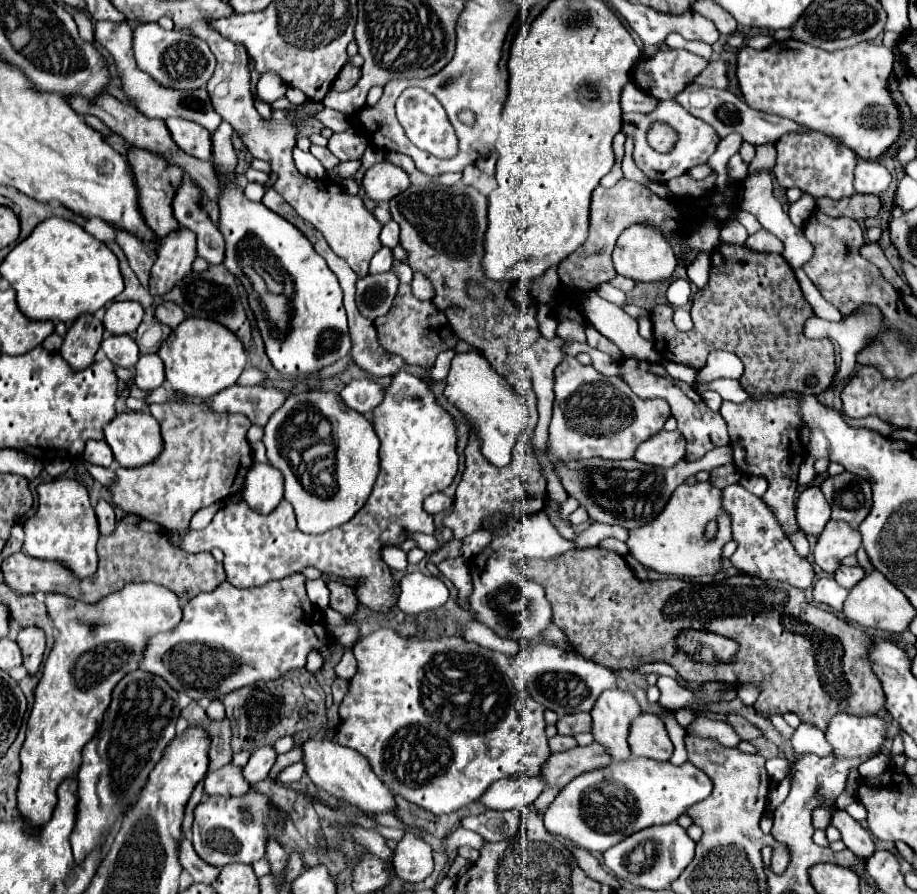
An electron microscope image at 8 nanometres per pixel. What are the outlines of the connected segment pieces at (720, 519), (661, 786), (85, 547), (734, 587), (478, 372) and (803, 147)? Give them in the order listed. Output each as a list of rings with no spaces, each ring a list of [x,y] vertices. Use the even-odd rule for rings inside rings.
[[[706,483],[682,485],[670,497],[670,503],[664,507],[662,515],[654,519],[654,523],[630,531],[630,539],[626,541],[630,553],[644,565],[664,575],[680,575],[680,577],[698,577],[698,575],[714,575],[722,569],[722,547],[732,539],[730,515],[722,509],[722,491]],[[716,521],[718,535],[714,541],[704,539],[704,527]]]
[[[646,757],[612,761],[610,767],[582,773],[570,781],[546,809],[544,825],[552,835],[570,839],[588,851],[604,853],[636,831],[676,821],[690,805],[706,799],[710,791],[710,777],[692,763],[672,765]]]
[[[60,477],[48,483],[40,483],[36,491],[40,497],[40,505],[38,513],[24,523],[24,553],[34,559],[58,561],[64,567],[68,567],[78,579],[94,575],[98,567],[96,543],[100,531],[86,487],[80,485],[76,479]]]
[[[602,547],[570,549],[554,559],[522,559],[518,563],[518,573],[522,573],[524,579],[532,577],[532,581],[546,589],[546,599],[550,601],[554,613],[552,621],[564,631],[568,643],[582,653],[582,657],[594,659],[608,669],[634,669],[646,663],[662,661],[672,665],[688,681],[720,681],[735,686],[754,683],[760,689],[754,704],[760,715],[782,715],[792,711],[802,721],[810,721],[822,731],[826,729],[830,715],[836,715],[838,711],[846,711],[850,715],[876,715],[884,709],[884,691],[868,661],[870,639],[838,615],[816,605],[812,605],[810,625],[810,603],[804,591],[788,583],[762,581],[750,575],[734,575],[718,583],[694,583],[682,579],[640,581],[624,557]],[[686,629],[710,631],[736,641],[736,657],[728,663],[728,667],[708,667],[678,649],[678,635]]]
[[[478,351],[456,353],[446,383],[448,385],[444,395],[448,401],[454,403],[468,417],[472,429],[482,435],[482,453],[486,459],[490,459],[490,463],[496,467],[510,463],[512,447],[528,421],[528,409],[514,393],[514,389],[490,367],[490,363]]]
[[[808,131],[798,135],[784,135],[778,143],[778,161],[774,167],[774,175],[784,189],[798,187],[812,197],[830,197],[842,199],[854,195],[852,179],[854,179],[854,163],[856,155],[838,139],[830,139],[820,131]]]

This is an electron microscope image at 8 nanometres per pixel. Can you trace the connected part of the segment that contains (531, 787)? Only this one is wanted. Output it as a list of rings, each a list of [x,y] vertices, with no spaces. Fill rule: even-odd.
[[[518,773],[492,783],[490,791],[486,791],[486,795],[482,795],[480,801],[488,809],[496,809],[496,811],[506,811],[506,809],[524,811],[538,799],[538,795],[544,789],[546,789],[546,783],[540,775],[528,777],[524,773]]]

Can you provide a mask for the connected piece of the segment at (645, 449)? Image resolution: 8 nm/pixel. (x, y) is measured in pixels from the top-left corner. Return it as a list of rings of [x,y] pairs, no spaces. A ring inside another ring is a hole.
[[[660,431],[654,435],[654,439],[642,443],[638,447],[634,459],[646,465],[656,465],[656,467],[674,467],[686,453],[686,441],[678,431]]]

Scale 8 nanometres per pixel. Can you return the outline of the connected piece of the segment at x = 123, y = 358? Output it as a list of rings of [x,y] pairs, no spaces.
[[[130,335],[106,337],[102,341],[102,351],[118,367],[132,369],[136,365],[136,361],[138,361],[138,345]]]

